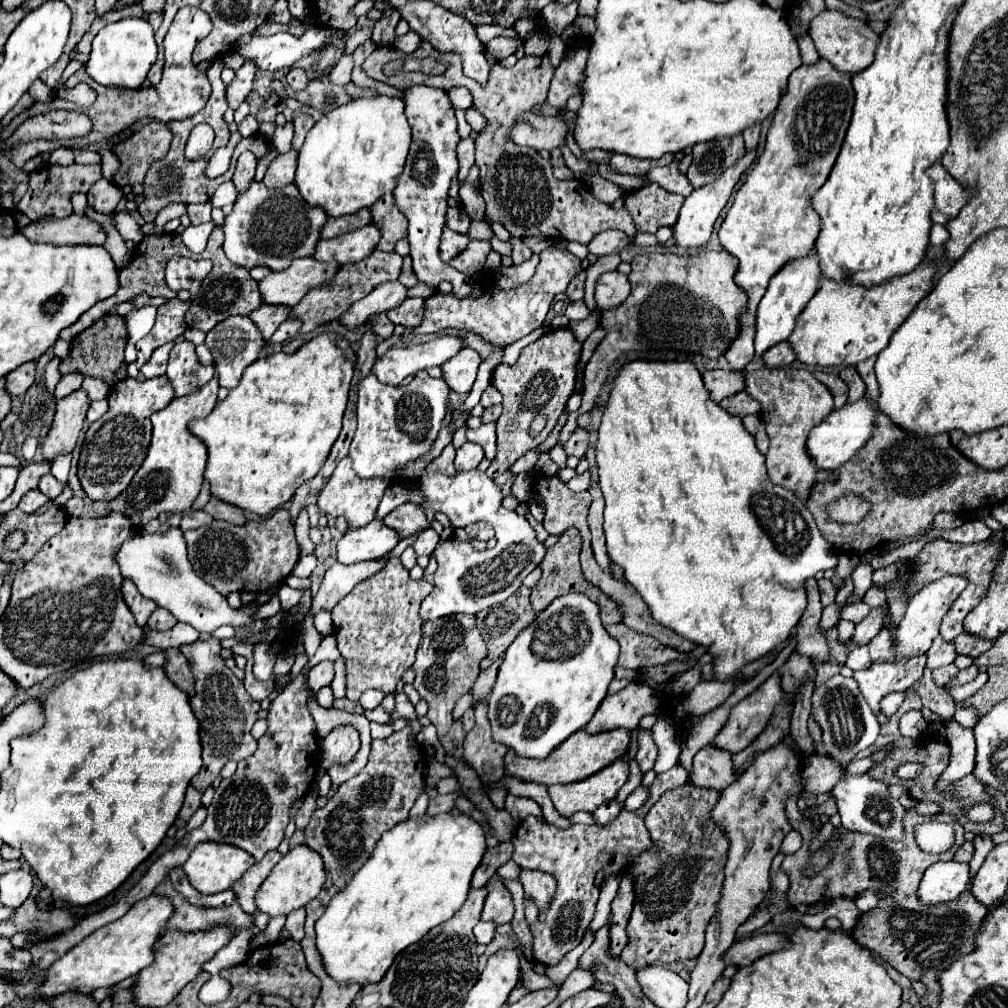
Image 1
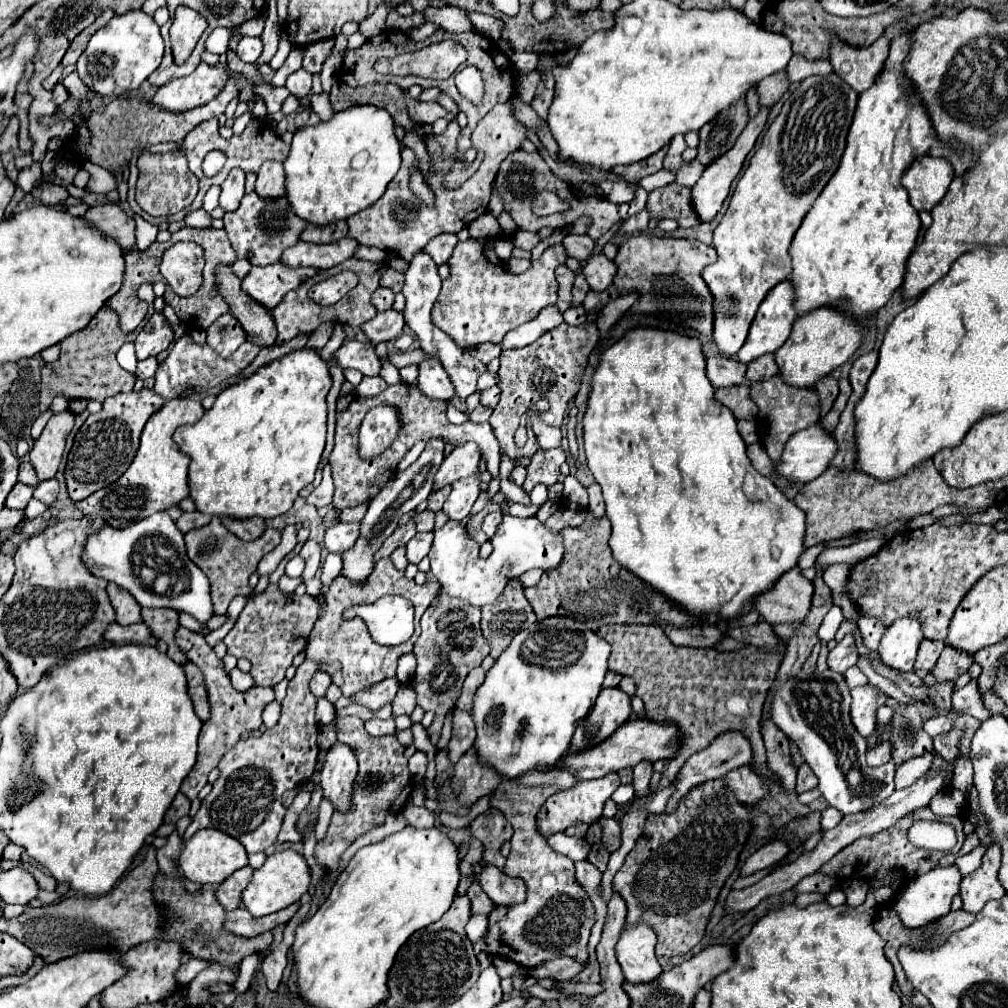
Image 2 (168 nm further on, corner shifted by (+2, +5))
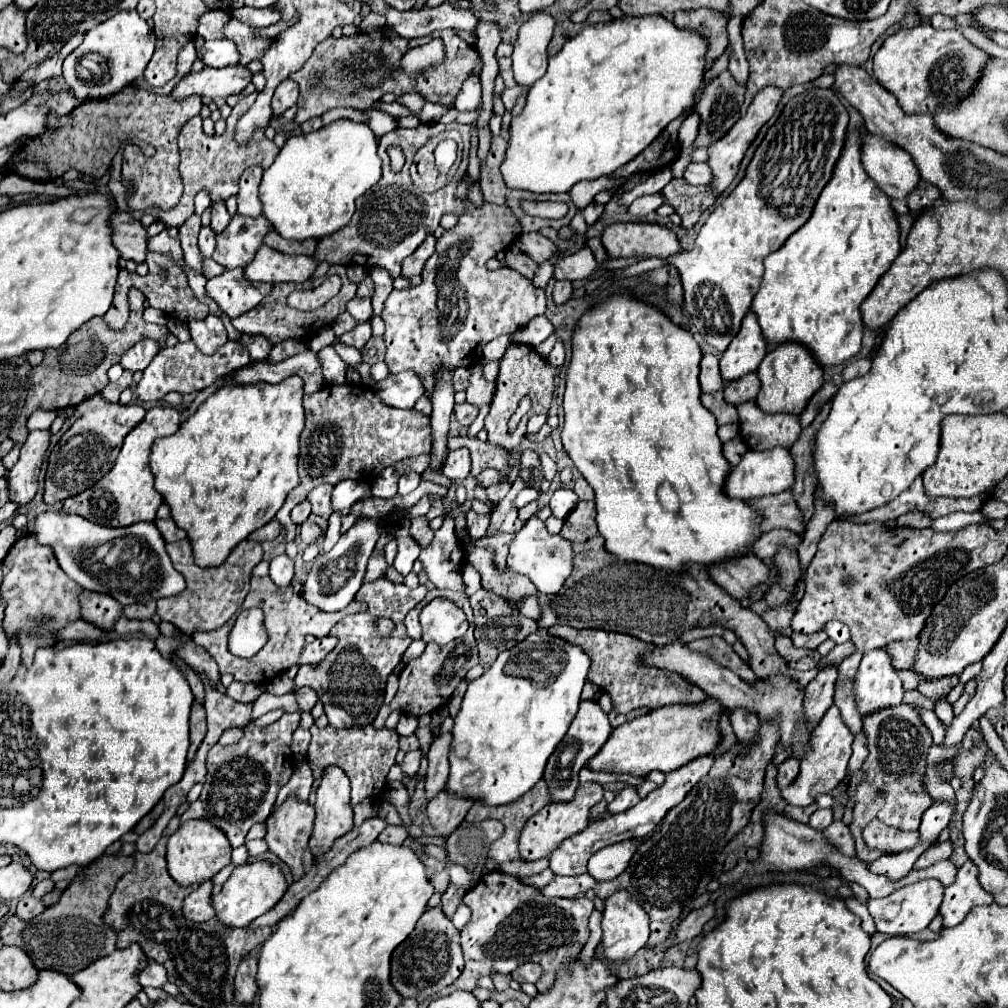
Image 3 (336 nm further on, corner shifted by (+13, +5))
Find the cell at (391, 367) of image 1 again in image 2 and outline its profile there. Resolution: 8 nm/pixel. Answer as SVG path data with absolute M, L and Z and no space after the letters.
M349 341L341 345L333 353L333 361L343 369L353 367L361 371L365 377L375 377L381 369L381 361L377 359L375 349L369 343L359 343L359 341Z

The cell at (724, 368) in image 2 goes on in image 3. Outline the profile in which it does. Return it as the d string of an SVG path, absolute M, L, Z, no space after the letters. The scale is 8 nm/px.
M704 355L700 361L700 387L702 393L716 393L726 387L726 381L720 373L720 361L716 355Z

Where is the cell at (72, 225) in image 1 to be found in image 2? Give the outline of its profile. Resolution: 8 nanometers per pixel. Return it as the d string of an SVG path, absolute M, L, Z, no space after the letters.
M105 203L91 207L85 213L85 219L91 221L103 235L113 237L125 251L135 247L135 219L129 217L119 205Z

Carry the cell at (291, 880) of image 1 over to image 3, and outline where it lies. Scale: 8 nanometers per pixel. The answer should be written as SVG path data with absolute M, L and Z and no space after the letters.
M272 861L244 863L234 869L234 873L222 885L222 891L214 895L216 919L228 923L230 927L246 927L250 921L270 911L284 897L286 891L288 891L288 883L278 865L274 865Z

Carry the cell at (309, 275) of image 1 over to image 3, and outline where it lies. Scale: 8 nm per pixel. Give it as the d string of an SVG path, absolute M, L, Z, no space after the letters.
M242 267L232 269L232 271L224 271L222 275L208 279L208 283L206 283L208 295L232 319L254 309L266 297L266 293L270 293L272 289L274 289L274 283L248 281Z

